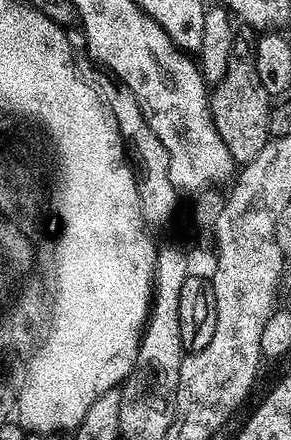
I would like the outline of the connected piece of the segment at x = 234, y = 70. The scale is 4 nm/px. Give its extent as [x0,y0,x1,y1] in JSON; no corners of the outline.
[210,39,273,166]

